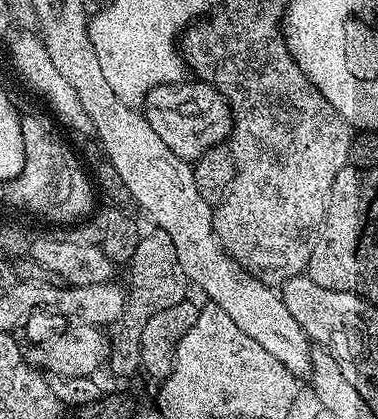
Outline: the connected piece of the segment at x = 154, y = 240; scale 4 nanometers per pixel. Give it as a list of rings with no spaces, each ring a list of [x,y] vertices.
[[[160,229],[146,230],[139,241],[139,249],[135,249],[135,257],[127,264],[129,283],[125,296],[125,308],[116,323],[111,327],[111,342],[107,356],[107,367],[113,375],[133,375],[141,371],[141,354],[143,353],[143,329],[155,313],[162,309],[171,309],[171,305],[186,302],[188,291],[191,291],[189,278],[179,265],[179,257],[175,257],[175,245],[171,245],[171,237]]]

